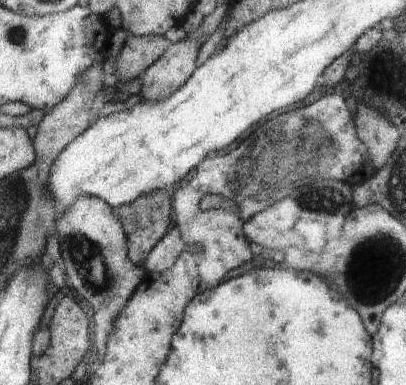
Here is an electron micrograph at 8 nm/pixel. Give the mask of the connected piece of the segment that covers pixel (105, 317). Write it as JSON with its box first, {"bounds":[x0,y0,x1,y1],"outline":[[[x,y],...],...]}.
{"bounds":[56,195,144,363],"outline":[[[80,195],[72,205],[64,210],[59,217],[58,232],[56,237],[59,239],[61,259],[60,264],[67,275],[68,285],[78,291],[92,307],[94,321],[94,347],[96,352],[92,358],[92,363],[97,363],[106,353],[106,343],[109,342],[110,335],[113,335],[114,327],[118,315],[125,310],[129,300],[132,298],[134,289],[137,289],[138,283],[144,277],[144,266],[134,264],[128,255],[128,236],[122,228],[121,221],[117,219],[114,209],[110,208],[104,200],[98,197],[88,197]]]}

